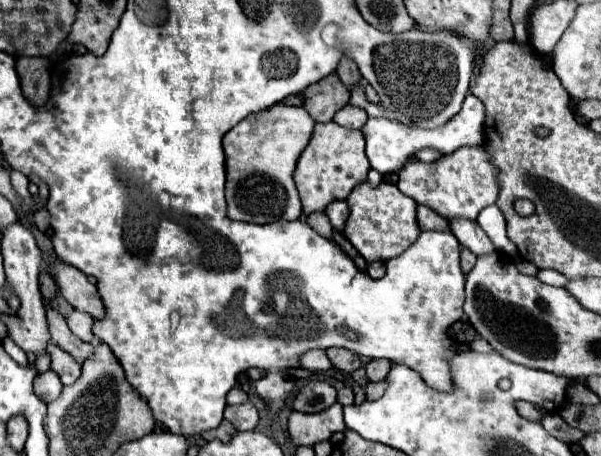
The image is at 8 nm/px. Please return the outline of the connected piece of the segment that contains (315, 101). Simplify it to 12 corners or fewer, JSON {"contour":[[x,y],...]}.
{"contour":[[336,72],[308,86],[304,108],[330,122],[350,102]]}

